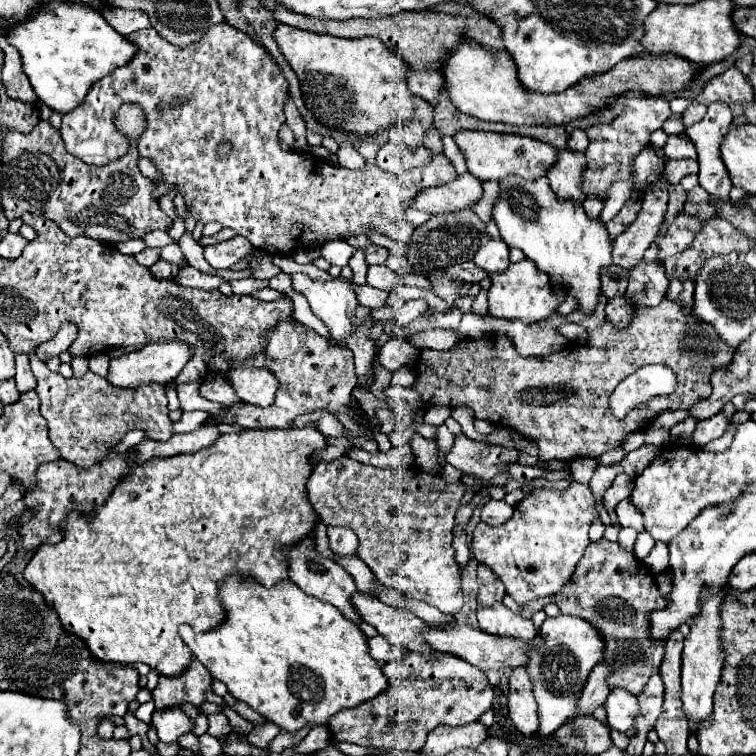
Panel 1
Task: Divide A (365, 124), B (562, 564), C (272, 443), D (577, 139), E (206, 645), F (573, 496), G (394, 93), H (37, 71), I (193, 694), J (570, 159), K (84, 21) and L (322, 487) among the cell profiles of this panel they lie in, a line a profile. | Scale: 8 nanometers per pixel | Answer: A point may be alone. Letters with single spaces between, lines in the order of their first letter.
A G
B F
C
D
E
H K
I
J
L

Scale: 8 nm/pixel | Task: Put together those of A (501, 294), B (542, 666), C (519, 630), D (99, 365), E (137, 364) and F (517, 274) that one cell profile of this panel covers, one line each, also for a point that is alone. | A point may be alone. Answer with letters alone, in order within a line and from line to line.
A F
B
C
D
E

